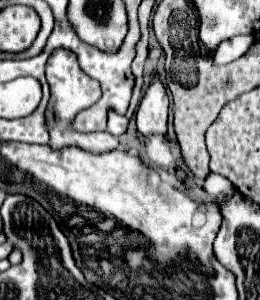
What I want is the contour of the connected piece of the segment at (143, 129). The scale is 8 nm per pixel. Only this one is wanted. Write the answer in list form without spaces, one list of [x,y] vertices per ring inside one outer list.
[[[159,78],[151,82],[147,92],[143,94],[143,100],[137,108],[137,128],[143,136],[153,136],[153,134],[167,134],[167,92],[165,86],[161,84]]]

